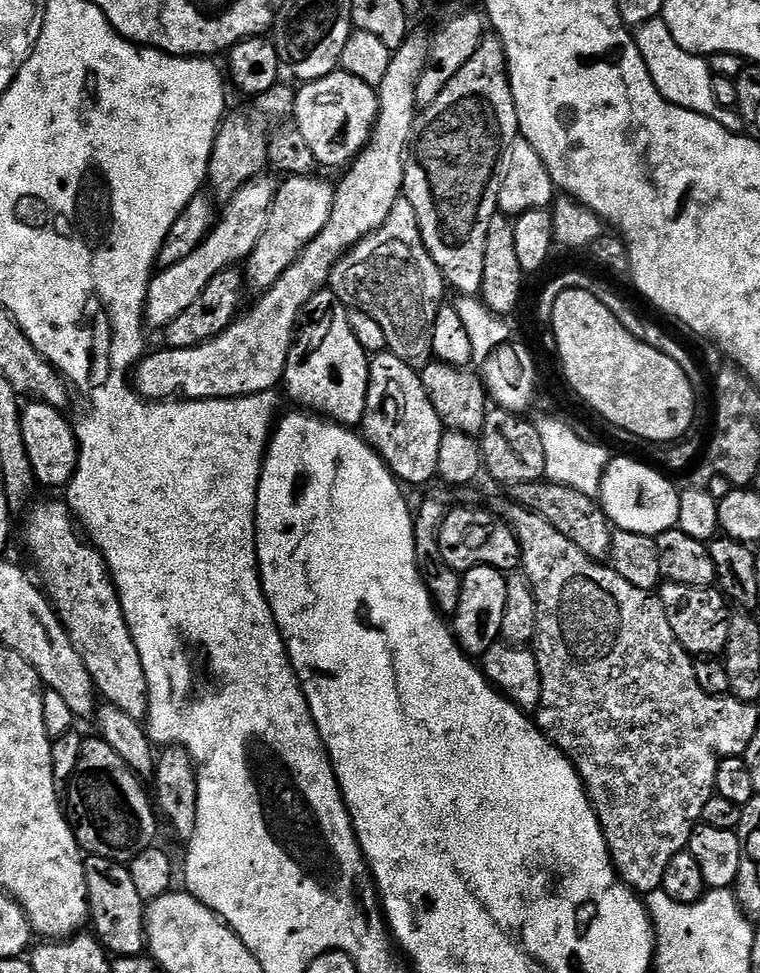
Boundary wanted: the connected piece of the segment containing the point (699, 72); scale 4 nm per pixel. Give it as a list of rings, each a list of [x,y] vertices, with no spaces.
[[[663,19],[647,20],[639,25],[635,29],[634,39],[650,70],[654,86],[658,86],[658,90],[669,102],[688,108],[691,112],[701,112],[704,116],[712,116],[717,111],[712,89],[714,73],[709,61],[703,55],[682,50],[682,46],[674,42],[672,32]]]

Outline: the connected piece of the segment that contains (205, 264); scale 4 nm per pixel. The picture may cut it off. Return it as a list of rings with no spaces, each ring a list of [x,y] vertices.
[[[265,174],[257,176],[246,186],[239,188],[232,199],[227,201],[225,210],[217,219],[216,226],[213,228],[210,235],[204,239],[202,246],[198,246],[188,258],[183,258],[180,262],[157,271],[152,279],[148,282],[148,303],[146,305],[146,324],[149,329],[159,328],[164,330],[169,324],[174,322],[179,315],[184,314],[196,304],[199,304],[203,298],[203,292],[210,282],[216,278],[224,269],[231,269],[233,266],[239,265],[241,262],[247,261],[254,249],[258,246],[258,242],[262,238],[262,234],[268,225],[268,219],[272,213],[272,203],[276,198],[278,189],[277,182],[271,180],[271,175]]]

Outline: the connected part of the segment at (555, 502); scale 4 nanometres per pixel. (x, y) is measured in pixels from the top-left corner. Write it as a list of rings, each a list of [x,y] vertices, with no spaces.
[[[551,482],[517,484],[514,492],[516,492],[515,503],[519,507],[536,512],[546,522],[550,522],[554,530],[566,534],[566,538],[570,538],[570,542],[574,542],[574,546],[578,546],[578,550],[585,552],[591,560],[604,562],[609,559],[614,528],[605,516],[603,507],[595,499],[566,485]]]

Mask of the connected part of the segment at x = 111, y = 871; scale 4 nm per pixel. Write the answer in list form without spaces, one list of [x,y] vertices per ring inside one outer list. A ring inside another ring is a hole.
[[[88,856],[84,861],[86,890],[88,891],[88,911],[94,935],[113,957],[138,956],[145,951],[146,933],[144,917],[146,901],[134,887],[131,871],[121,861]]]

